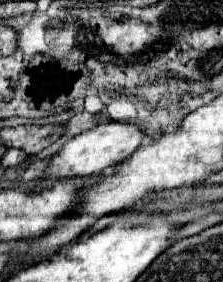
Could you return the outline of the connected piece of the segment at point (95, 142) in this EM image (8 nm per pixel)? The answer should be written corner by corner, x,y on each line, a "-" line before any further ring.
103,122
97,124
91,130
81,132
79,136
71,138
59,154
53,156
53,162
49,166
47,176
41,182
53,182
61,178
73,178
73,176
93,176
95,172
103,172
105,168
111,168
119,164
121,160
129,158
143,142
145,132
141,126
127,124
127,122

